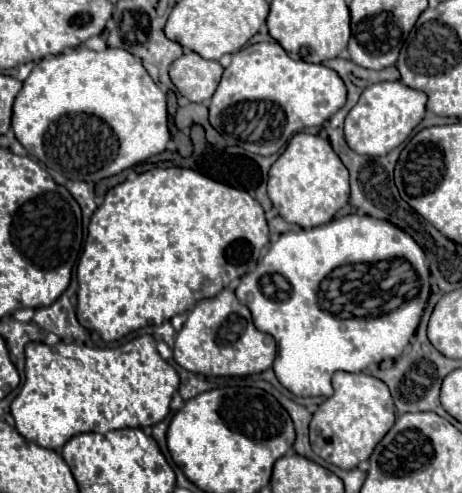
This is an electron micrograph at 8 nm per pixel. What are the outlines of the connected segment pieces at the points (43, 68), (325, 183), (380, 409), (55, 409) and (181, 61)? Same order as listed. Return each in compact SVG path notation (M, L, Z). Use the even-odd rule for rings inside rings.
M105 26L102 34L93 36L86 42L76 46L76 48L66 48L60 54L48 54L46 58L35 62L30 62L33 65L30 76L24 80L24 86L22 90L18 92L16 100L14 100L14 106L12 106L12 130L18 138L18 142L34 156L40 160L42 166L46 166L46 170L54 176L64 176L66 180L82 180L82 182L98 182L102 178L108 178L108 176L114 176L138 162L144 162L148 160L150 156L156 156L160 152L166 150L166 144L170 140L170 132L168 132L168 114L166 114L166 96L164 92L156 86L156 82L150 78L150 74L146 72L146 68L142 66L140 58L136 58L134 54L130 54L128 50L122 50L122 48L111 48L106 44L107 29Z
M298 132L270 168L268 196L286 222L298 224L302 228L314 228L330 222L334 214L348 204L348 170L340 162L328 140Z
M336 372L332 378L334 394L326 398L312 416L310 422L310 442L314 454L326 462L340 466L344 470L356 468L362 460L368 460L376 444L392 428L396 418L396 408L388 386L364 372Z
M138 336L116 348L88 348L78 344L58 342L48 346L44 342L26 344L26 382L14 398L10 412L16 430L34 444L50 450L60 450L72 436L82 432L110 432L118 428L152 426L170 412L172 394L178 390L180 378L176 370L162 360L152 336Z
M196 52L182 54L170 66L170 80L190 102L206 102L212 98L222 78L222 66L214 60L204 60Z

